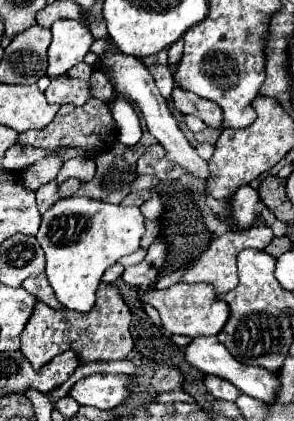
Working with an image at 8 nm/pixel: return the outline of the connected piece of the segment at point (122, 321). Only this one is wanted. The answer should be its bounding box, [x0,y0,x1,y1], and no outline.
[21,282,133,370]

